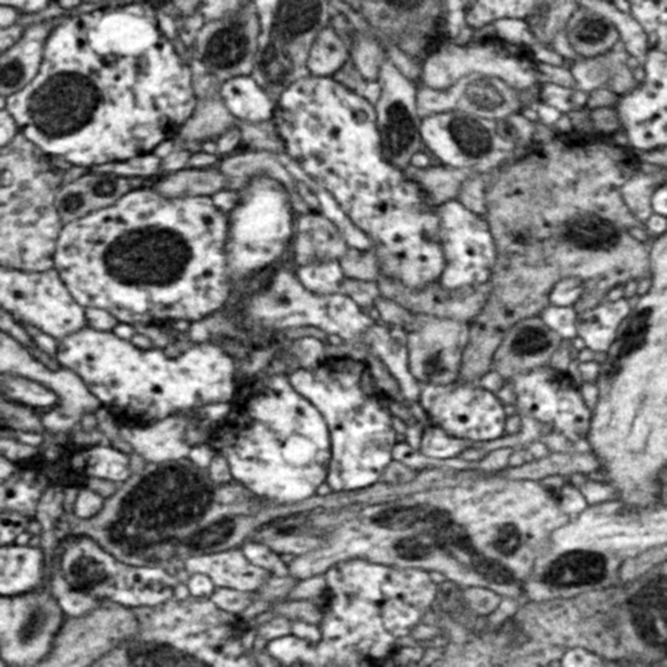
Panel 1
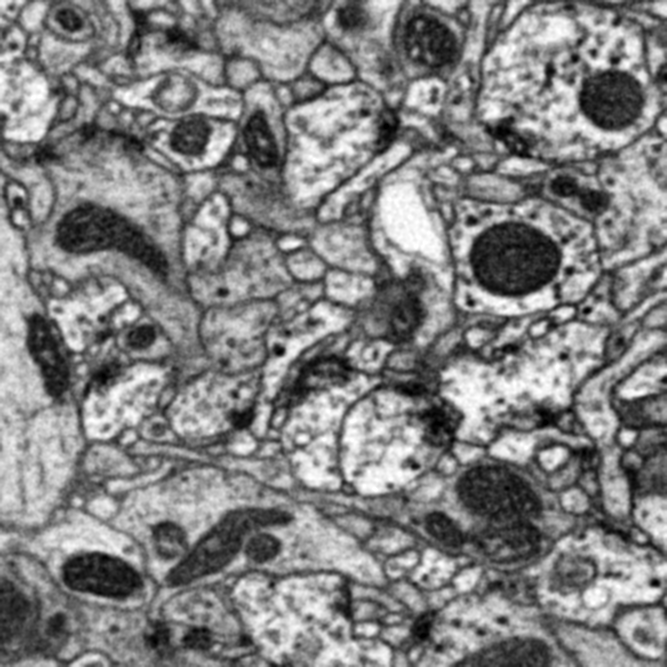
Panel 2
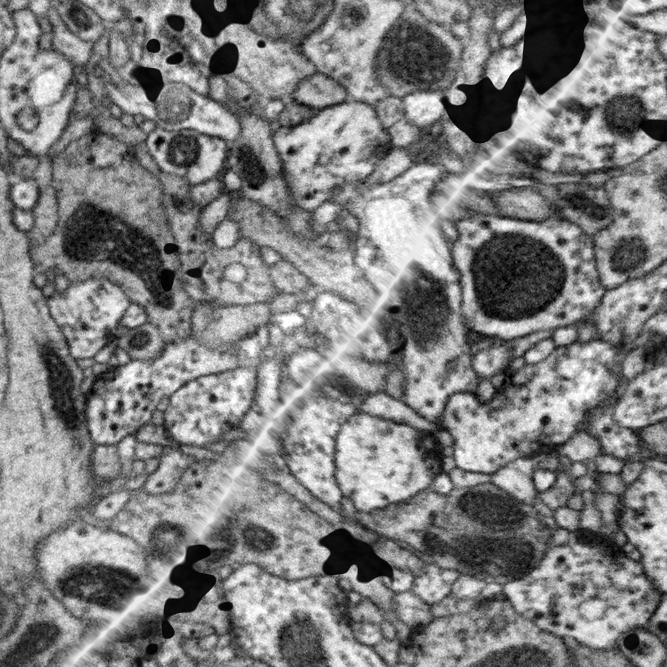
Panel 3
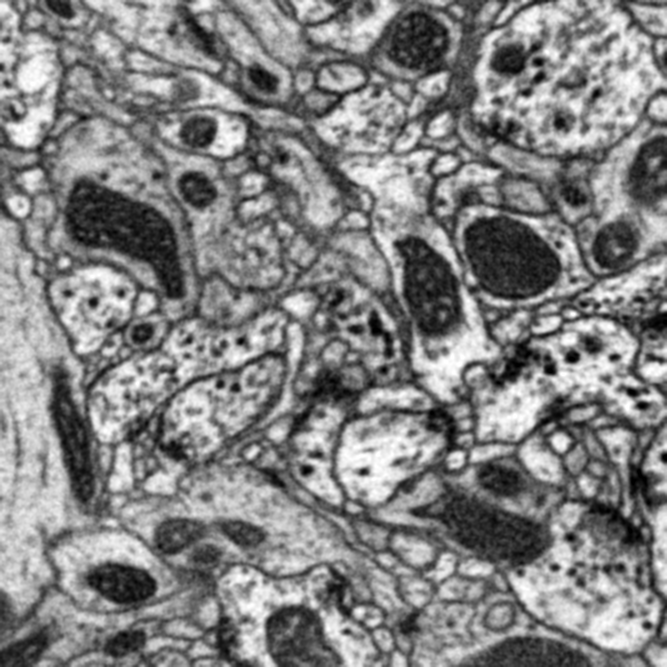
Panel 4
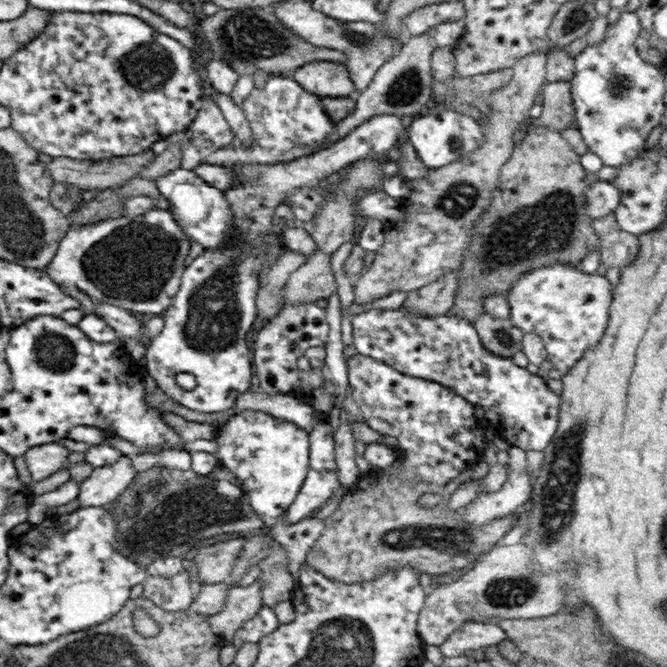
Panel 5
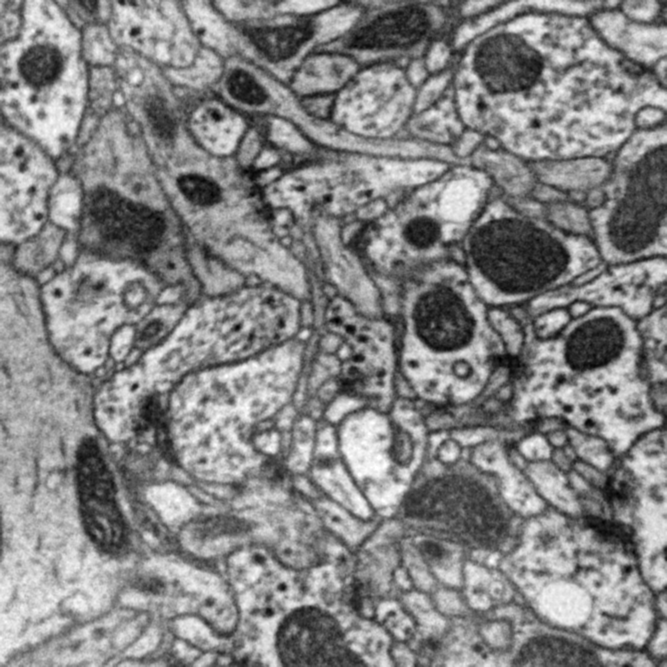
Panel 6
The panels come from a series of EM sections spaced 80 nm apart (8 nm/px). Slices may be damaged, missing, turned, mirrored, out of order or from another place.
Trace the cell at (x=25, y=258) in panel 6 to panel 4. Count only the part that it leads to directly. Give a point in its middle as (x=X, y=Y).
(x=46, y=207)

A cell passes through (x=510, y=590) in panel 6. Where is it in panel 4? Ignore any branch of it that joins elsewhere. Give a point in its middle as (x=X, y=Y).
(x=454, y=589)

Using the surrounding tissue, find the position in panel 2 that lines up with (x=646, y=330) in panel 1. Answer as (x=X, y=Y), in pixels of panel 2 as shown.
(x=25, y=333)

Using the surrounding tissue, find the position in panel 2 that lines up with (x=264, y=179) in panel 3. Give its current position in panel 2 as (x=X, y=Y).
(x=277, y=161)

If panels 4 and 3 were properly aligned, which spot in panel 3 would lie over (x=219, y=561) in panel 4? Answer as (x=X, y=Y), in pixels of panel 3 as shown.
(x=225, y=558)

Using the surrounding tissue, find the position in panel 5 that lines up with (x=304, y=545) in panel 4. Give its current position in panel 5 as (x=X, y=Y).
(x=333, y=555)

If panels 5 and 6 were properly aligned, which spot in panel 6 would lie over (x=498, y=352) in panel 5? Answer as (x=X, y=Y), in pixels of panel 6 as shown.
(x=153, y=346)

